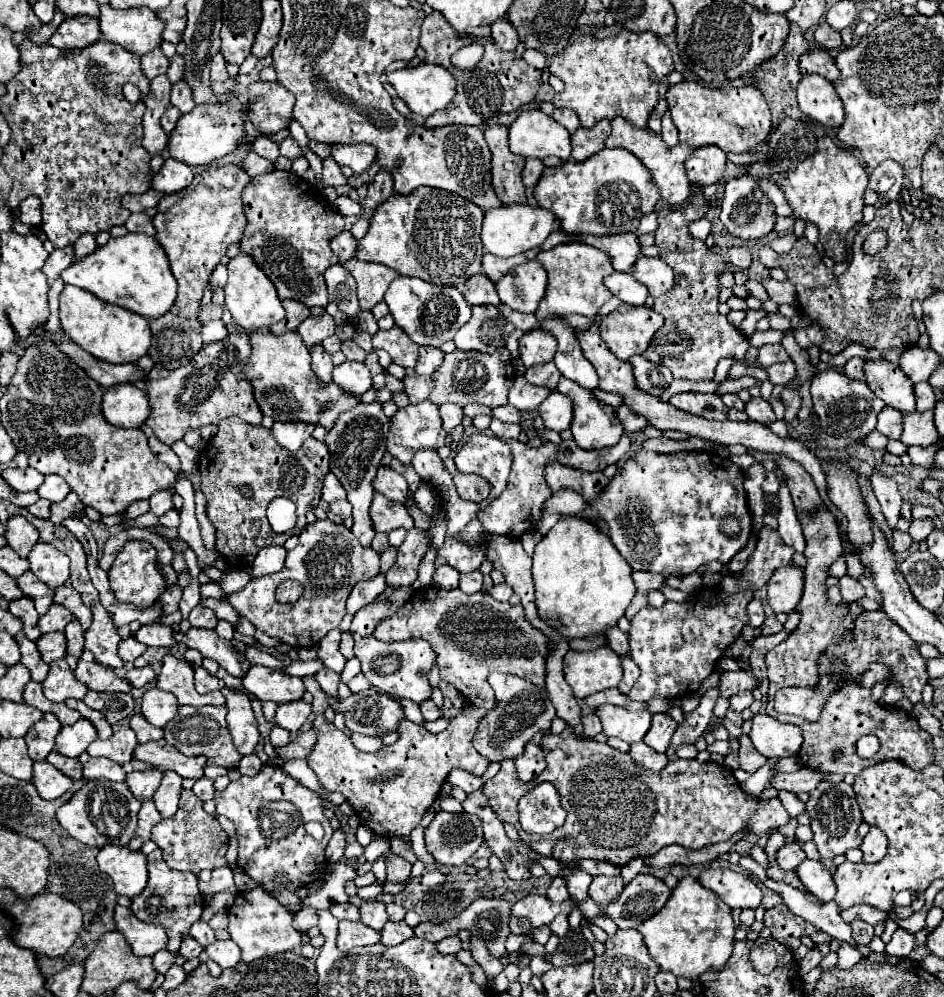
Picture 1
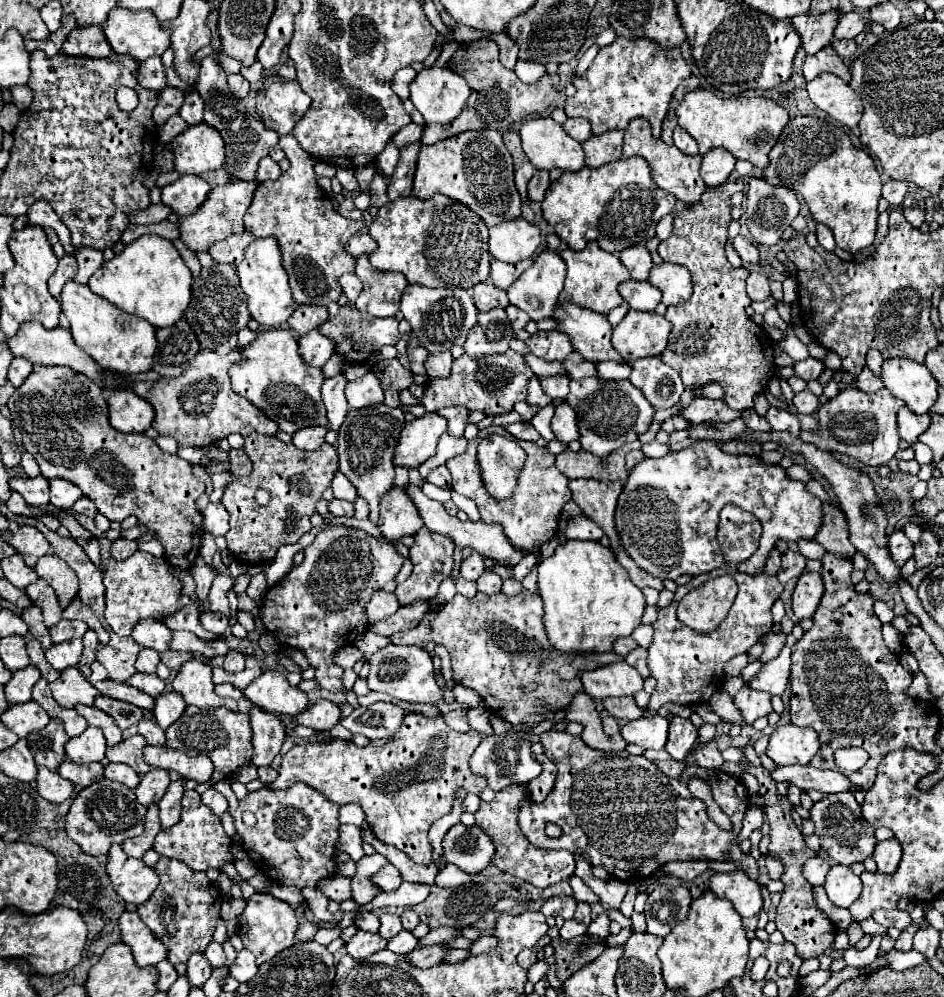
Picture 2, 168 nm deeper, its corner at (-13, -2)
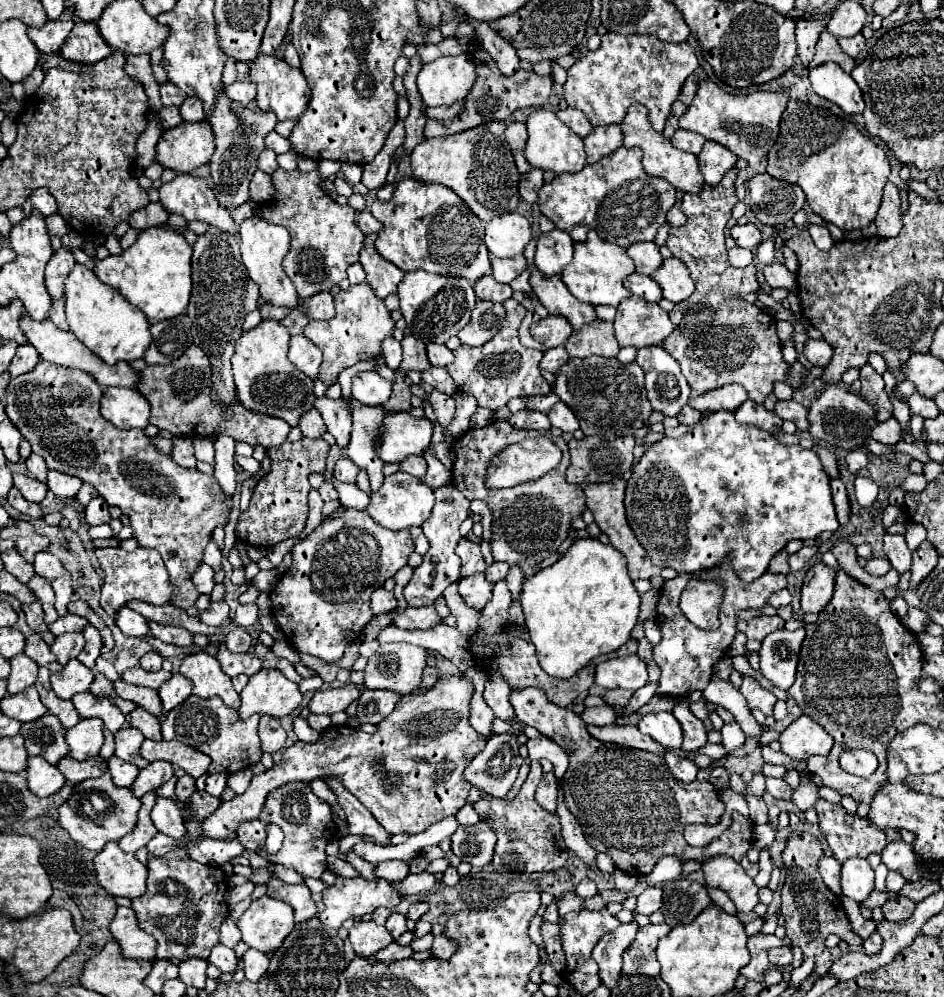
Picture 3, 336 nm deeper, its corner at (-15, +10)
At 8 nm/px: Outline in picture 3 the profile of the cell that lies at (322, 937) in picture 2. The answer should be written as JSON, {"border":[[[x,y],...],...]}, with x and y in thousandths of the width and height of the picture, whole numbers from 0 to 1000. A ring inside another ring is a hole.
{"border":[[[358,880],[352,890],[341,894],[341,898],[343,898],[341,904],[343,904],[345,912],[337,918],[337,922],[339,922],[341,928],[345,928],[350,932],[358,932],[358,930],[362,930],[362,926],[367,922],[379,922],[379,920],[383,920],[388,916],[394,916],[400,910],[415,912],[424,904],[424,898],[413,890],[411,884],[407,884],[407,882],[403,882],[403,884],[388,884],[383,880],[375,880],[375,882]]]}

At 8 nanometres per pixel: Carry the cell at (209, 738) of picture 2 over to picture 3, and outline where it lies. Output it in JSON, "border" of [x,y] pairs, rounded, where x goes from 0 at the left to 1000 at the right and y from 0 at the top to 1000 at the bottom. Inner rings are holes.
{"border":[[[201,697],[193,707],[184,709],[176,721],[172,723],[172,739],[174,743],[186,741],[197,747],[203,747],[206,751],[218,755],[225,765],[220,769],[220,775],[237,775],[246,777],[254,771],[263,771],[265,767],[275,763],[278,751],[273,741],[273,721],[275,717],[267,717],[263,721],[254,721],[252,713],[246,709],[239,709],[233,699],[214,701],[208,697]]]}

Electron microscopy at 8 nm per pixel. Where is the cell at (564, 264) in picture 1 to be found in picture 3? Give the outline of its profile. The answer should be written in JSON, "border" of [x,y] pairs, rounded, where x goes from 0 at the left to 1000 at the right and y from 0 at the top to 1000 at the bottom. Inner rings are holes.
{"border":[[[631,232],[623,234],[623,240],[619,244],[608,244],[608,260],[606,264],[595,272],[595,282],[604,290],[604,294],[625,306],[648,306],[655,308],[655,304],[669,294],[659,286],[661,278],[672,274],[672,264],[665,258],[663,250],[655,248],[653,244],[638,242]]]}

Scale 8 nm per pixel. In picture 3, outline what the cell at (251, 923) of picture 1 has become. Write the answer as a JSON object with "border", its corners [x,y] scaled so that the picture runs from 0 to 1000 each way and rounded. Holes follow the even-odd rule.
{"border":[[[280,898],[265,906],[250,928],[261,948],[278,956],[290,956],[314,928],[311,912],[303,904]]]}

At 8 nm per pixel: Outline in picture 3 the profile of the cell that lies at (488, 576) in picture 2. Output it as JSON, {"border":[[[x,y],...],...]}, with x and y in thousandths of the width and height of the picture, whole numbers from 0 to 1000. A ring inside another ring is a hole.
{"border":[[[521,565],[521,567],[517,567],[515,569],[515,581],[519,583],[519,585],[525,585],[525,583],[530,583],[530,581],[534,581],[536,579],[536,575],[538,575],[538,565]]]}

